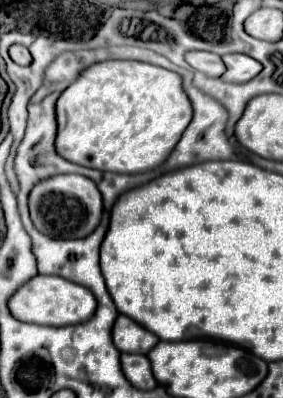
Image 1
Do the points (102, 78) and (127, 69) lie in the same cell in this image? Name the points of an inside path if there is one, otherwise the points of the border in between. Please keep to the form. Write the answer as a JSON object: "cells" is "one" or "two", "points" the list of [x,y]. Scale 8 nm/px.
{"cells":"one","points":[[109,73]]}

